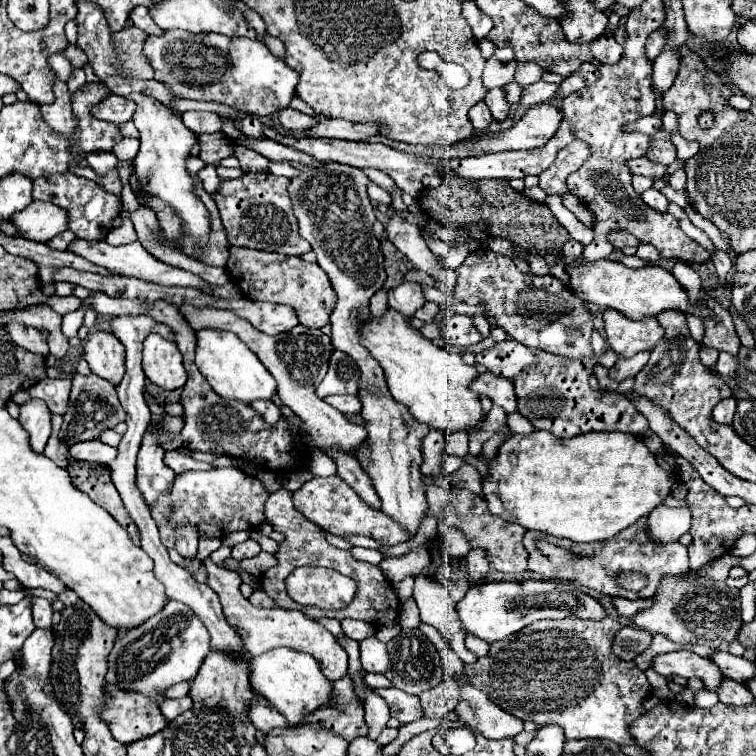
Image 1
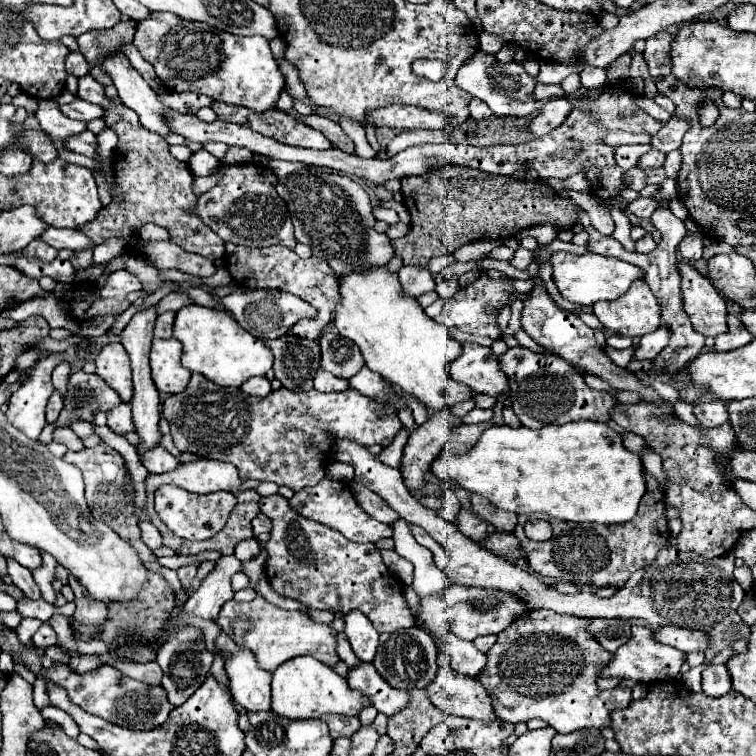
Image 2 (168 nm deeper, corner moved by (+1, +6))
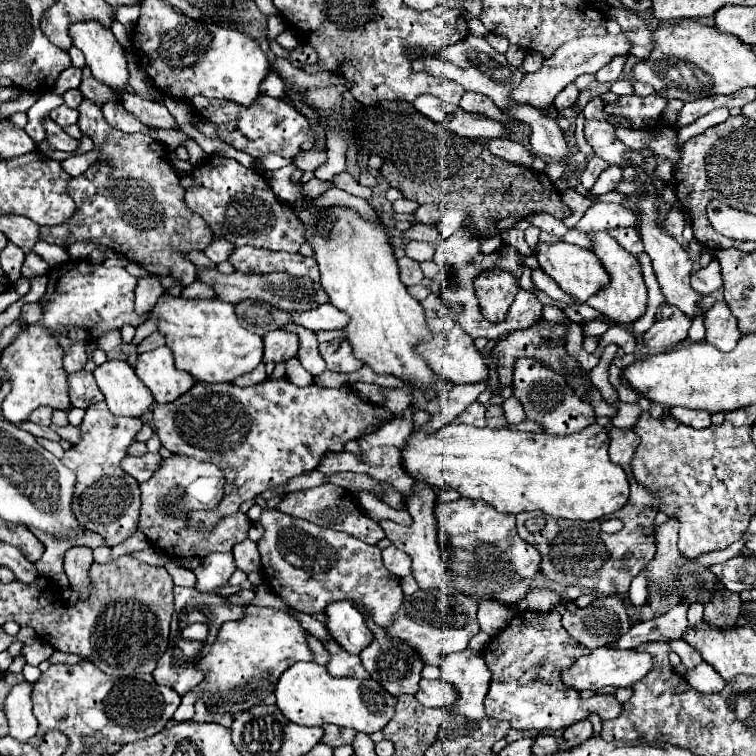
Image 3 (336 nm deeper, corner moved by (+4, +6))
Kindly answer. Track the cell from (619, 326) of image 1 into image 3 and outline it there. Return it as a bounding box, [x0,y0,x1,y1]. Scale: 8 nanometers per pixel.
[588,231,648,325]

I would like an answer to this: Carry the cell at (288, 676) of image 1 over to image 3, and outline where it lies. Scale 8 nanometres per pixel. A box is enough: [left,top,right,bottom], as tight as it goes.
[274,663,396,733]

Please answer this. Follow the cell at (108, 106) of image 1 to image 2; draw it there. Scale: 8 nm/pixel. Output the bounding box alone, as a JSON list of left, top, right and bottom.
[61,99,103,121]

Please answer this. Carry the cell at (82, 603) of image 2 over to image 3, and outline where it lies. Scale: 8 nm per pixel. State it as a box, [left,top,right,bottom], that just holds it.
[64,547,92,599]

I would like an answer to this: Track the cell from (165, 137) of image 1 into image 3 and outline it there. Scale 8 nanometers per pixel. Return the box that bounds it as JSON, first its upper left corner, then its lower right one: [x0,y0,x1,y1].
[70,21,128,99]

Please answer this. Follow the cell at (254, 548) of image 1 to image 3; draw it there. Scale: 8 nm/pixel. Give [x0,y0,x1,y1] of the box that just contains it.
[232,539,262,585]

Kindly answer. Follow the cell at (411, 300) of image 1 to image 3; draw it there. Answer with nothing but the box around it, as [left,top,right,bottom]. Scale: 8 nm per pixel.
[398,257,424,285]

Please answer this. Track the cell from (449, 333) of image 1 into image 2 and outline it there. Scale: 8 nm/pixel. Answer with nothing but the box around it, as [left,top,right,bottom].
[443,271,515,339]

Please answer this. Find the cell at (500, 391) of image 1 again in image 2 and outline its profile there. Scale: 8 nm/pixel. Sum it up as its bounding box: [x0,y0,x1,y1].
[447,341,509,397]

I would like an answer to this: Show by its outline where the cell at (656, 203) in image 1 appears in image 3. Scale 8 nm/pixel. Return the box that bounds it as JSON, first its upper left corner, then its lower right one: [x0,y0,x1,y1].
[574,203,636,231]

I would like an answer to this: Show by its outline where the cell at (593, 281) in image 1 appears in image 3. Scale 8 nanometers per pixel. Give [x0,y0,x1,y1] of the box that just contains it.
[536,241,610,303]

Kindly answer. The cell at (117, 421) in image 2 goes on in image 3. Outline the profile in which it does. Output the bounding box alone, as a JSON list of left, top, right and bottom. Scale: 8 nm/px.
[62,403,142,545]

